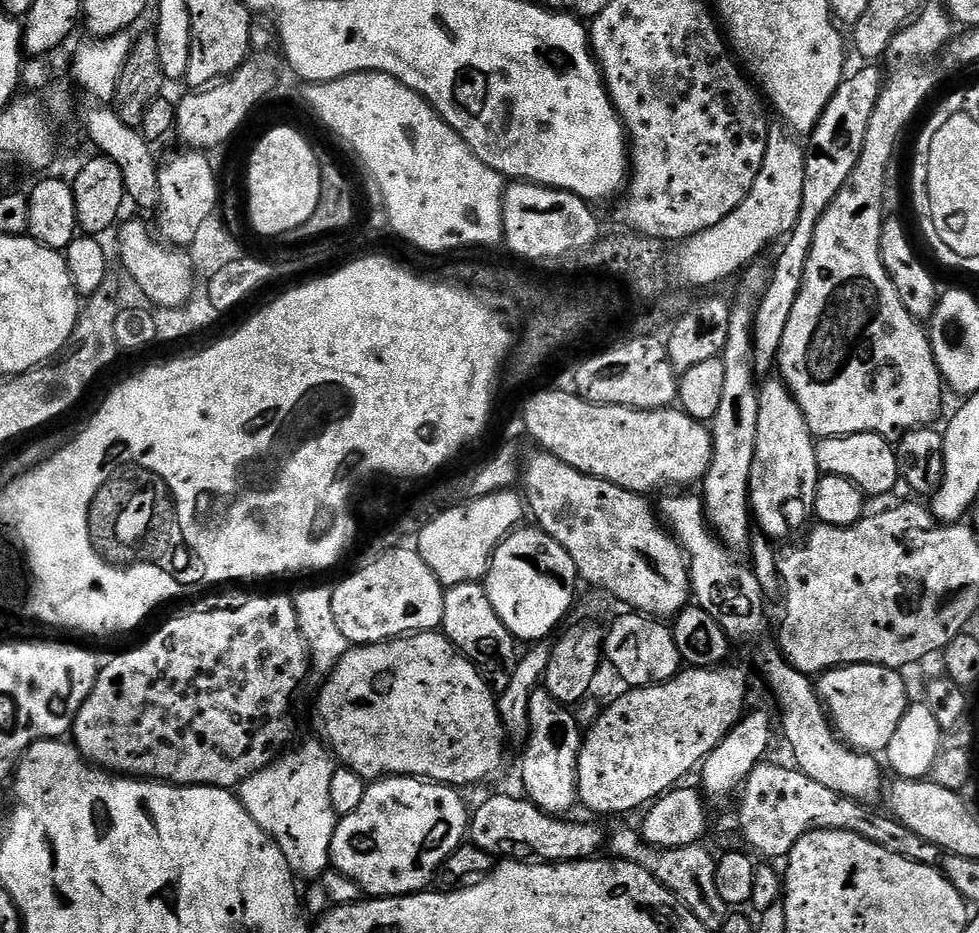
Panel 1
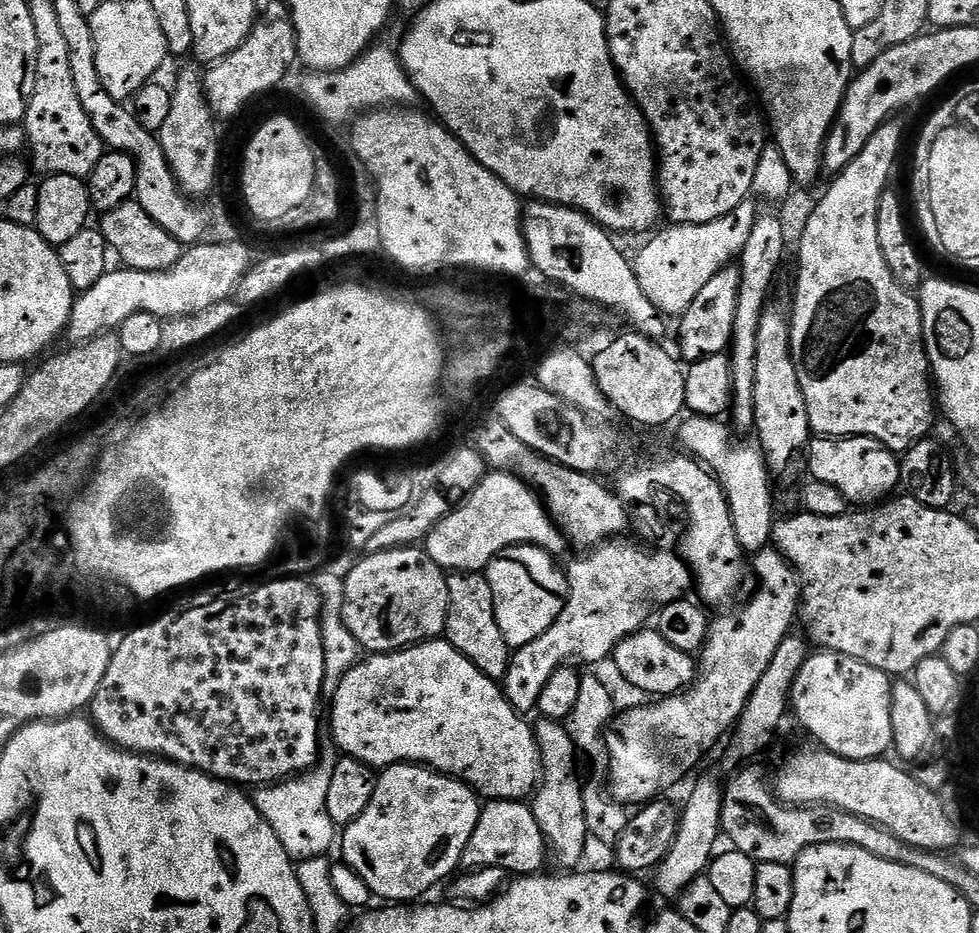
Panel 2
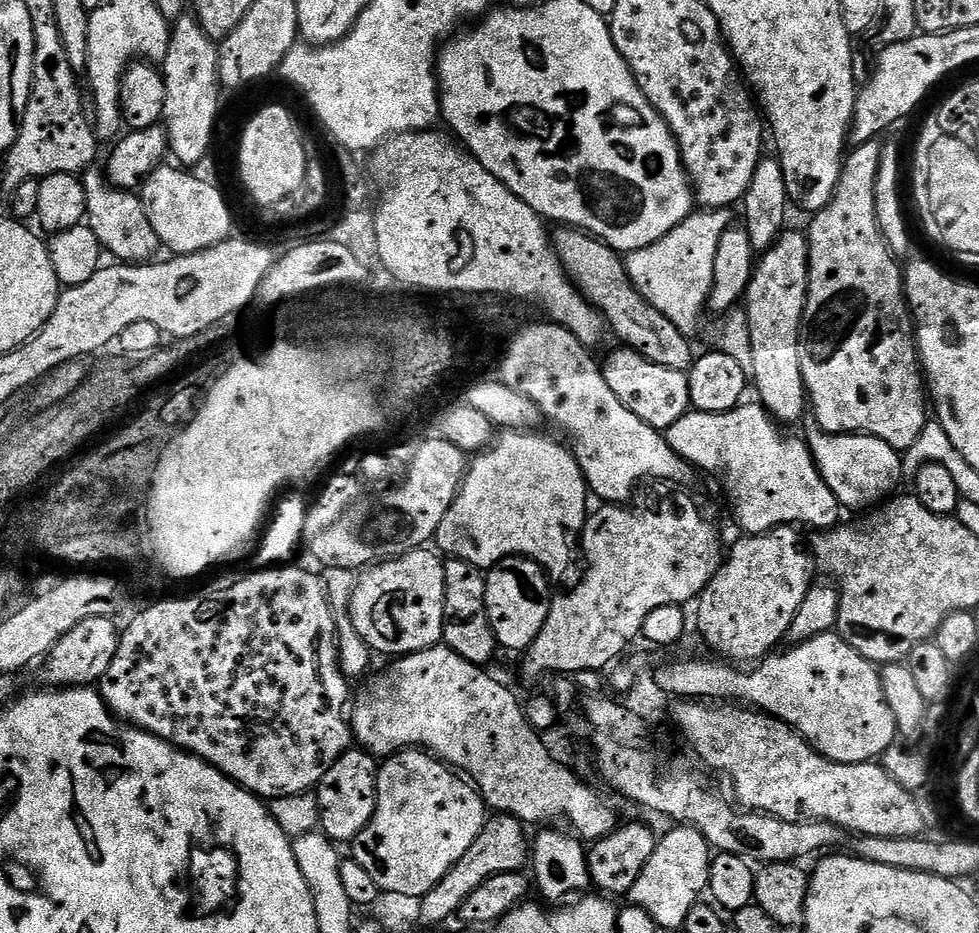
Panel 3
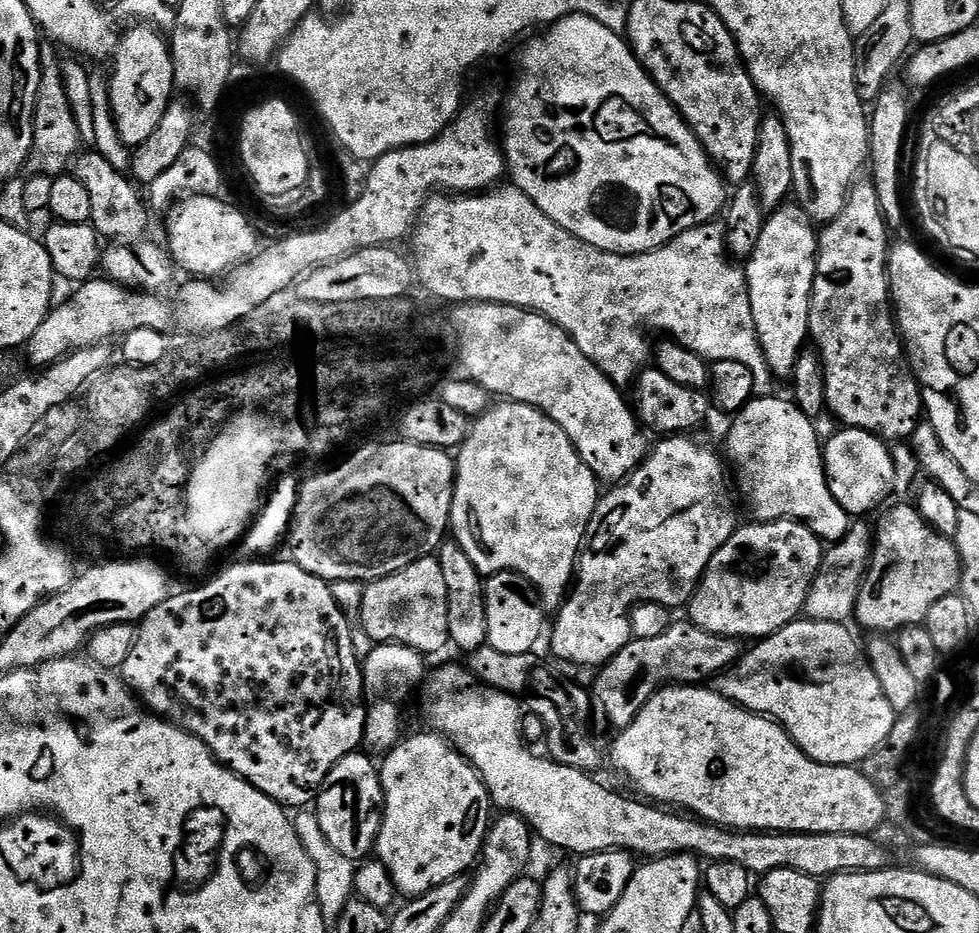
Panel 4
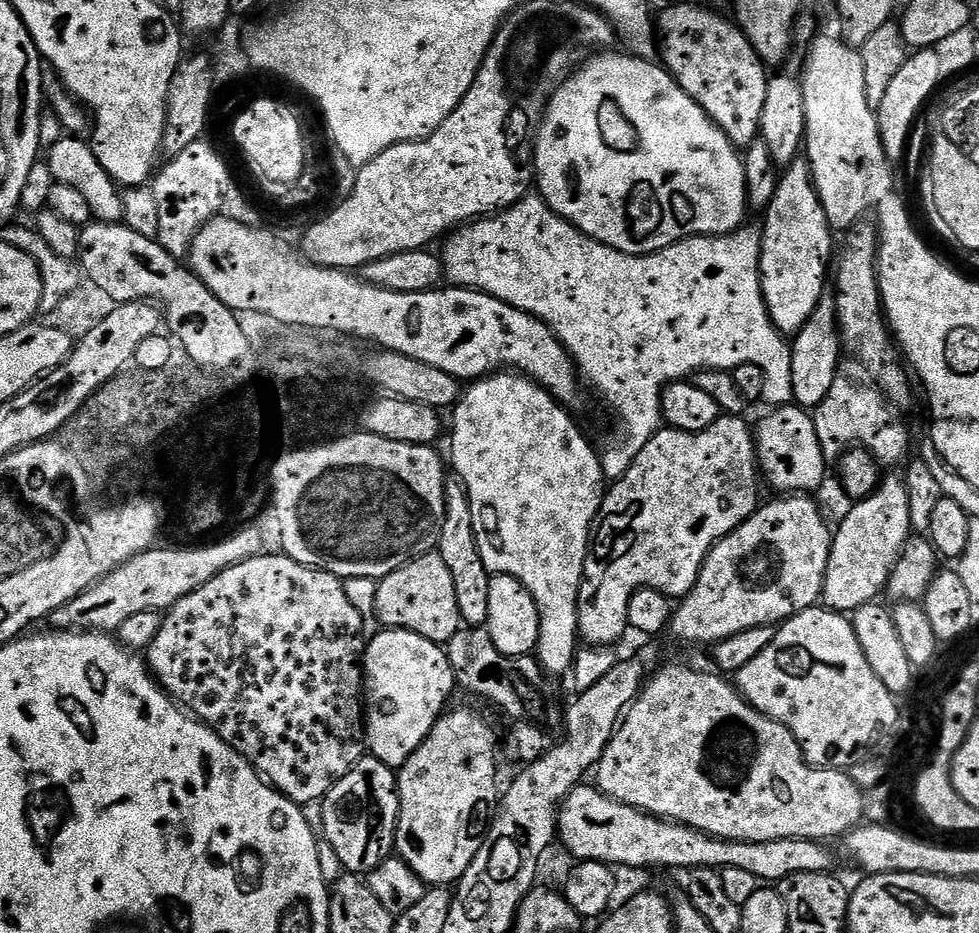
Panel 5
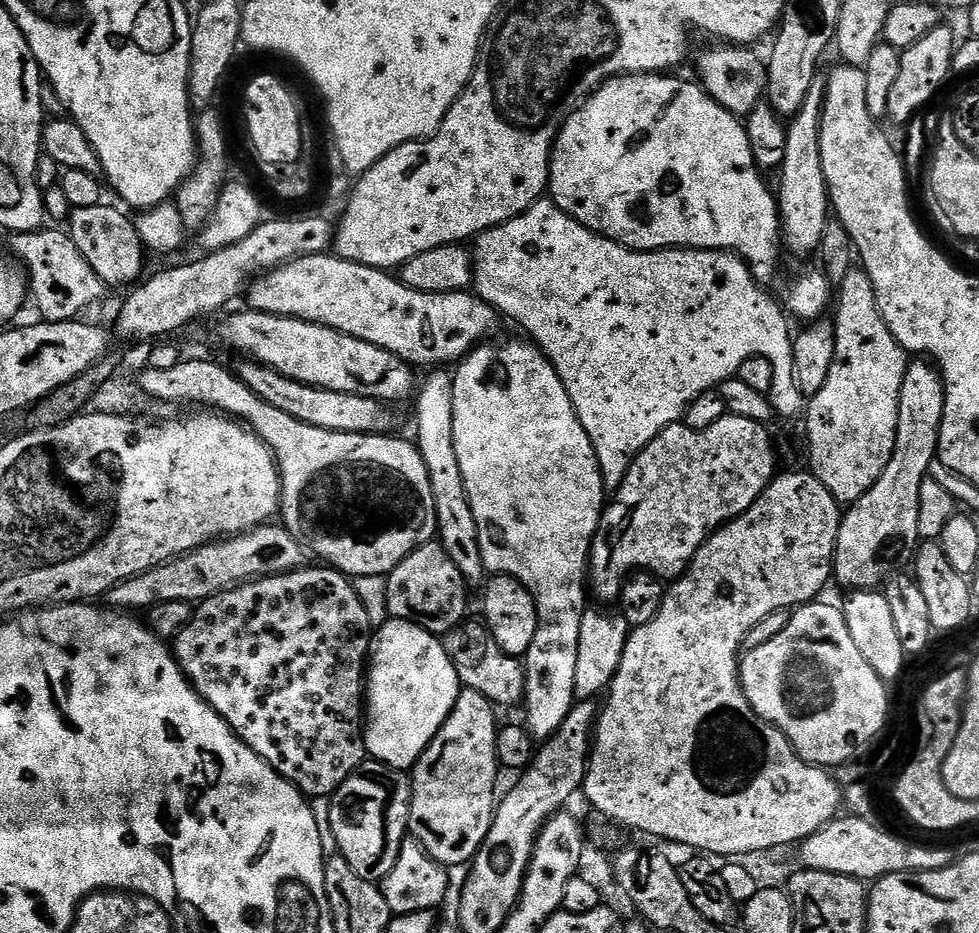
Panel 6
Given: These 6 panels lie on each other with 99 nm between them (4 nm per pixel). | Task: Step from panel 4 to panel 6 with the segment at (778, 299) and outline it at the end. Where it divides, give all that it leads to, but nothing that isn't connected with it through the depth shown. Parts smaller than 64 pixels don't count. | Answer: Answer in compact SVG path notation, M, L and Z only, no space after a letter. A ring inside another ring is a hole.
M813 83L806 100L802 102L802 108L796 116L791 117L787 125L788 137L786 138L786 154L784 162L778 169L780 175L780 192L778 191L778 207L780 209L780 227L782 240L792 252L804 256L807 252L815 253L823 241L824 227L830 221L830 197L828 185L824 183L824 171L822 170L822 158L820 157L820 125L826 116L826 88L823 83Z

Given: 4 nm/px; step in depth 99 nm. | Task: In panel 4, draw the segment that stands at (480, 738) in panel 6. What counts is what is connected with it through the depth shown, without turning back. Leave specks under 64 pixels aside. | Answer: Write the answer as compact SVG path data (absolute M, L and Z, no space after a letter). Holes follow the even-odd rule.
M432 730L427 731L417 736L405 735L383 757L384 764L382 760L379 765L384 791L384 821L376 839L374 856L382 862L382 866L386 866L396 884L397 893L404 895L405 892L408 898L418 897L456 876L464 876L467 868L471 869L481 855L494 813L492 798L476 767L443 736Z

